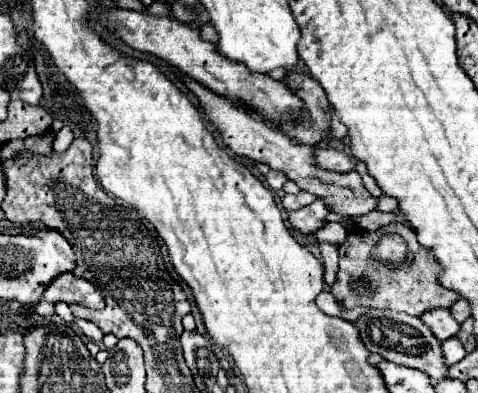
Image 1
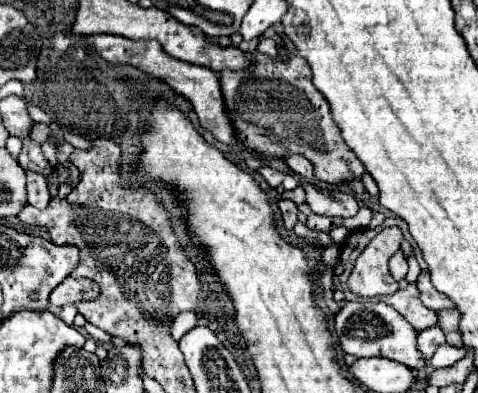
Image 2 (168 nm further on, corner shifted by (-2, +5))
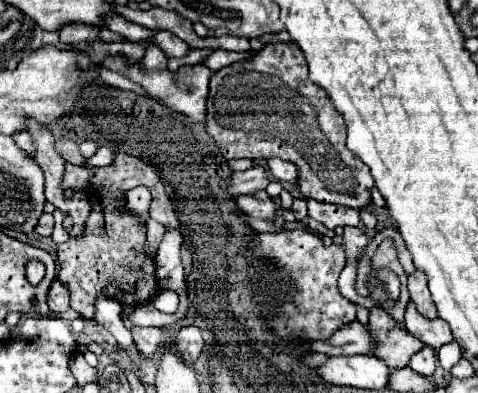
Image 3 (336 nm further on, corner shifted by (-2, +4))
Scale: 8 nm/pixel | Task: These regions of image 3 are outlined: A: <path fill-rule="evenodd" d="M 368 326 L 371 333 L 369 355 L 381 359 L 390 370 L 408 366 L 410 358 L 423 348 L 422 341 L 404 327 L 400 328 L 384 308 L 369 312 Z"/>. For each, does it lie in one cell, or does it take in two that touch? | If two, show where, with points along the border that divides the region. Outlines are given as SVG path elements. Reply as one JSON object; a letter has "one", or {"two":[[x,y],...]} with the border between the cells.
{"A":"one"}

